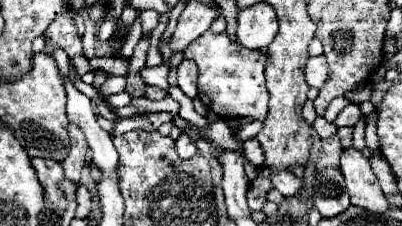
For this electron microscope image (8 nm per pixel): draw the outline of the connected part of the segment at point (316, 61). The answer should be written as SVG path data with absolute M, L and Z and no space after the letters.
M315 56L309 58L305 64L305 80L311 88L321 88L321 84L325 84L325 80L329 78L329 68L327 68L327 60L325 56Z

